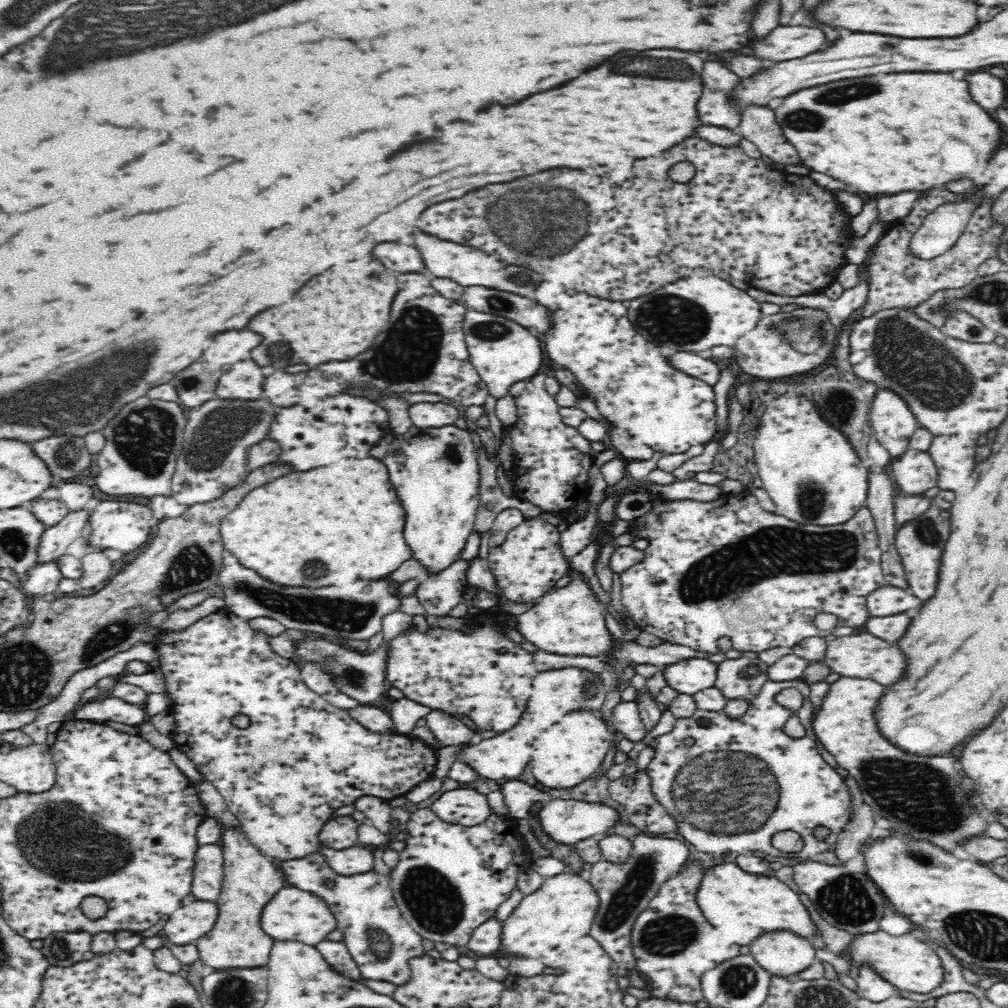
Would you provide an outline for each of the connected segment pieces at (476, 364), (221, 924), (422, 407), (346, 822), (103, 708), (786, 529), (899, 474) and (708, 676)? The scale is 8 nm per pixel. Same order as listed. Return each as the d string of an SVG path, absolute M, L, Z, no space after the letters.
M468 310L464 316L464 336L469 362L485 383L490 396L497 401L509 396L513 384L536 376L542 368L544 354L540 340L512 320Z
M230 826L222 832L224 858L223 888L215 901L219 918L214 928L194 944L204 967L216 972L238 970L238 968L265 968L276 940L268 936L261 925L262 914L274 894L284 887L284 875L274 858L261 853L249 842L240 827Z
M446 402L412 404L408 412L413 425L419 428L453 426L454 422L460 418L460 410L455 404L446 404Z
M352 815L338 816L326 821L320 829L318 839L325 848L345 850L358 844L358 831L360 822Z
M104 698L104 700L92 699L80 710L79 716L94 723L126 724L126 726L140 726L148 720L142 707L128 704L119 698Z
M724 493L719 500L708 502L683 501L666 502L654 498L653 510L630 522L630 528L638 530L638 538L650 539L649 546L644 549L644 560L633 564L630 568L623 570L619 574L622 606L631 614L631 618L636 626L665 644L684 646L695 651L705 651L716 654L720 652L718 640L722 636L730 638L732 649L740 652L764 652L778 646L794 647L801 641L811 637L829 638L830 633L817 629L813 626L814 618L818 614L832 614L838 618L837 624L840 626L857 626L863 629L866 622L871 618L867 609L867 598L872 591L878 590L885 585L885 576L881 567L881 550L879 547L879 536L875 529L875 522L869 509L864 506L850 520L842 524L832 526L818 526L809 524L800 524L780 516L775 513L763 510L758 500L753 496L739 493Z
M908 448L892 464L892 480L906 496L928 493L937 485L937 468L928 452Z
M688 658L663 669L667 685L679 693L693 695L715 686L720 665L705 658Z

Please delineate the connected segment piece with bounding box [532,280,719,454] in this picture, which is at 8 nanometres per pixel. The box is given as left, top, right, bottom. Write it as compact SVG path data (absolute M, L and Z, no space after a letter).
M542 280L536 286L532 296L540 304L556 310L556 314L552 314L556 320L556 328L544 334L544 346L548 356L556 366L570 370L587 388L585 396L594 399L598 411L610 425L625 428L629 436L642 439L654 452L665 454L686 452L693 446L705 445L719 438L714 388L711 384L686 376L678 370L674 372L674 368L668 368L668 358L660 356L660 347L648 342L636 332L627 317L627 308L620 301L602 300L585 292L568 289L555 281L546 280Z

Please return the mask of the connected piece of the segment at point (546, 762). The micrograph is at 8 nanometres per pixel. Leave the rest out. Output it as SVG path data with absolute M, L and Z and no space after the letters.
M571 710L562 722L552 723L548 732L552 734L552 730L558 734L558 740L544 740L544 744L536 748L536 754L529 764L538 782L550 789L567 789L580 784L599 770L613 738L600 716L596 716L592 710Z

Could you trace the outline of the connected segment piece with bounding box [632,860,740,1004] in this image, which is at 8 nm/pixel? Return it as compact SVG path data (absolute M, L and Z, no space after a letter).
M700 860L688 862L684 868L661 884L649 908L637 918L632 928L632 950L638 969L650 978L652 997L680 1002L704 1000L701 977L708 969L740 955L738 944L724 944L698 905L696 896L707 874Z

